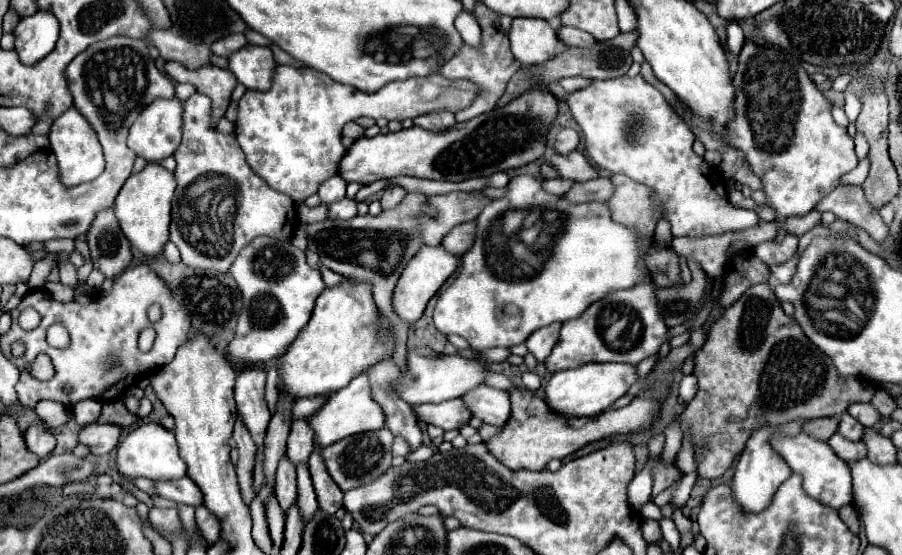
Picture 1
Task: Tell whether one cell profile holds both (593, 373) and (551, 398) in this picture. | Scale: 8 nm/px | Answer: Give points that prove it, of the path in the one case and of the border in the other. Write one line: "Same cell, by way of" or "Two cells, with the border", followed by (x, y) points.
Same cell, by way of (572, 383)

